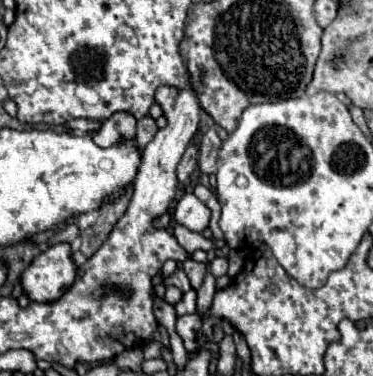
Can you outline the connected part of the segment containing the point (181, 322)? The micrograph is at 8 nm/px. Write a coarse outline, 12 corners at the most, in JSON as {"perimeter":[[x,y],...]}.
{"perimeter":[[181,315],[177,319],[177,333],[187,351],[199,347],[195,341],[201,319]]}

